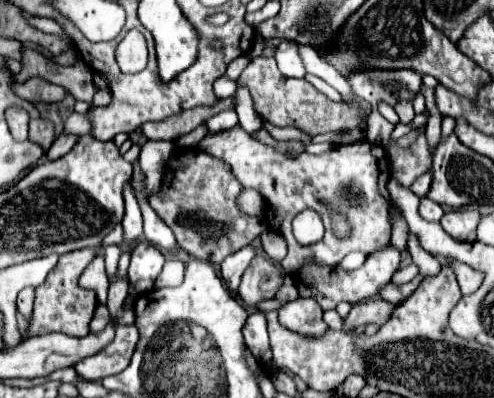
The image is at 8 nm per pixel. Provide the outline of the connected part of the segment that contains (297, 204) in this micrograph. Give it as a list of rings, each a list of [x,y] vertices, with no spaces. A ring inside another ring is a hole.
[[[236,125],[234,129],[216,135],[206,135],[198,143],[198,147],[204,149],[208,155],[228,163],[238,183],[244,189],[256,189],[266,201],[268,209],[272,209],[274,221],[266,219],[266,225],[272,231],[280,233],[288,245],[288,255],[280,263],[286,275],[296,277],[308,261],[334,267],[350,251],[362,251],[370,255],[372,251],[380,251],[388,245],[390,193],[386,185],[390,179],[390,171],[388,167],[382,167],[384,159],[380,159],[380,145],[356,141],[352,145],[338,145],[322,155],[310,155],[304,151],[298,157],[286,157],[274,147],[256,141],[240,125]],[[304,209],[314,209],[324,219],[326,235],[314,245],[300,245],[292,235],[292,219]],[[332,211],[342,213],[350,221],[352,233],[348,237],[338,239],[332,233]]]

